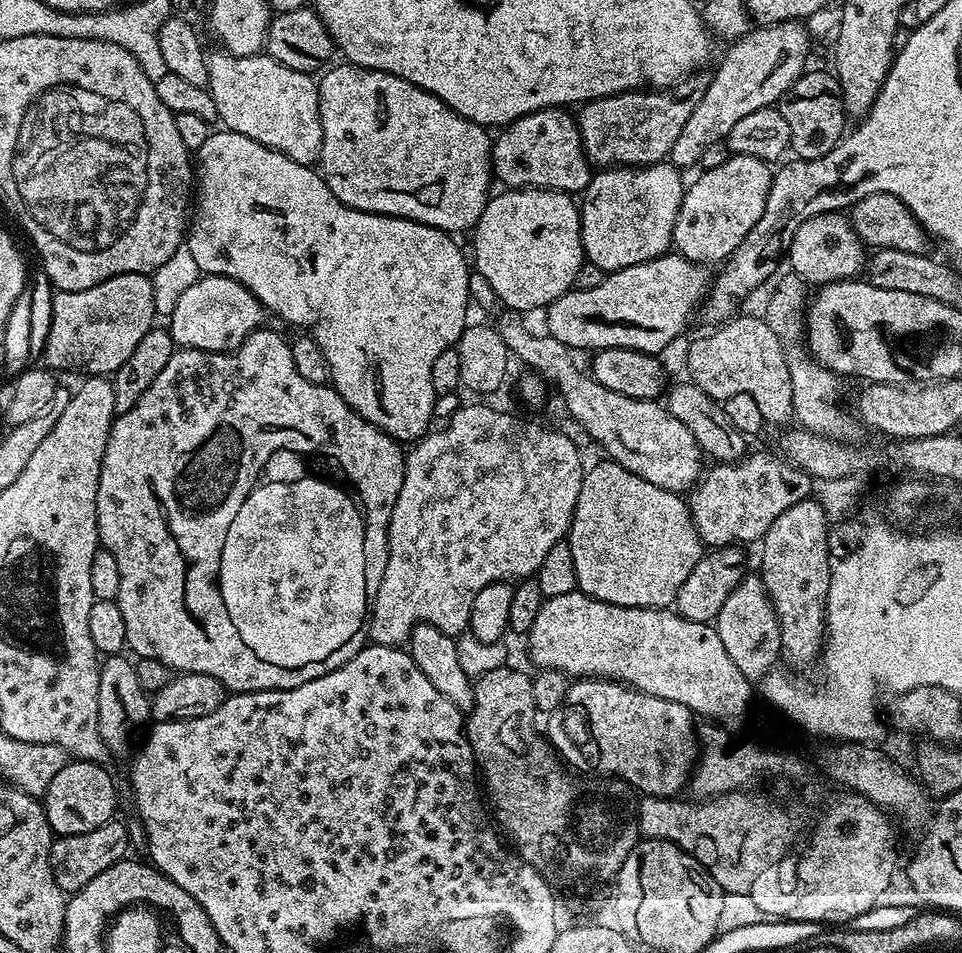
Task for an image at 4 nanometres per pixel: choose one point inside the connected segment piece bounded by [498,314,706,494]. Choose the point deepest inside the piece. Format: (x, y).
(641, 435)

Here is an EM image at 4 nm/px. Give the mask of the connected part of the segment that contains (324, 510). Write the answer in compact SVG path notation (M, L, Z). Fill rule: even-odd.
M261 326L256 331L251 332L232 352L203 352L197 348L180 348L173 351L170 362L166 362L166 366L162 369L162 374L158 374L158 378L154 378L154 382L150 382L150 386L146 386L146 394L142 394L142 398L138 398L138 402L129 412L119 413L116 419L112 421L112 429L108 435L102 466L100 467L100 477L98 478L98 498L96 499L98 534L103 551L114 554L114 562L118 562L120 577L118 578L118 594L115 602L122 610L122 618L126 622L127 647L133 648L137 652L135 654L137 657L154 658L176 674L182 672L210 674L210 678L214 678L218 683L223 684L225 689L232 694L238 692L269 692L270 690L286 690L294 686L302 686L306 682L314 682L314 678L322 678L322 674L330 674L341 668L346 662L350 662L350 658L354 658L354 654L358 654L361 648L369 643L368 627L372 617L374 598L378 594L382 574L386 574L388 523L392 517L394 502L398 502L398 490L402 490L402 482L404 481L406 452L405 449L400 448L403 448L401 441L395 440L390 434L386 434L380 428L375 428L370 422L366 422L366 418L359 416L337 394L335 388L328 384L306 382L306 378L302 378L302 374L298 374L298 370L294 366L291 343L287 339L284 341L278 333L271 332L268 326ZM280 452L292 452L300 458L302 474L296 480L290 480L290 482L284 480L282 482L282 480L274 480L268 474L268 464L270 464L272 456L276 456Z

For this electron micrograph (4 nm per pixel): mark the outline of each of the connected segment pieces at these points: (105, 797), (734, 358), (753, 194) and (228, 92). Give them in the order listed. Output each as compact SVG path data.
M73 759L62 766L54 778L50 778L42 803L48 824L56 836L86 834L90 830L98 830L98 826L117 815L116 784L104 766L94 760Z
M737 314L731 320L713 327L711 331L709 336L698 337L688 348L688 372L692 375L689 376L691 383L697 384L702 390L706 390L706 394L710 394L710 398L719 401L723 401L725 396L750 394L750 398L754 398L754 402L758 402L762 410L765 425L791 425L794 420L794 390L788 369L790 356L789 353L784 353L785 345L777 332L768 325L767 319L763 315Z
M729 155L722 166L705 168L696 181L684 190L682 206L674 222L672 242L675 251L695 264L719 265L732 255L754 230L762 210L766 210L766 198L770 194L773 169L765 161L753 156Z
M209 51L208 91L214 98L219 123L227 131L246 134L262 146L286 154L294 162L315 165L322 154L322 122L320 121L320 90L317 81L309 73L290 70L266 54L233 56L227 51Z

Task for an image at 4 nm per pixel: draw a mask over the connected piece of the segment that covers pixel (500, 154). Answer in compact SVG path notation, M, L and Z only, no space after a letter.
M563 107L531 112L507 125L499 133L501 136L495 137L490 168L505 189L549 188L555 192L583 193L584 187L592 181L594 168L584 155L576 116L568 112L571 111Z

